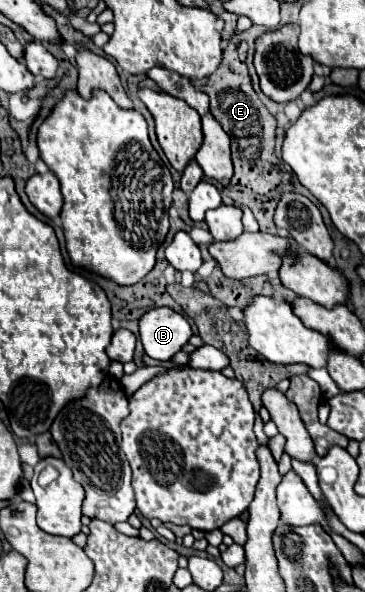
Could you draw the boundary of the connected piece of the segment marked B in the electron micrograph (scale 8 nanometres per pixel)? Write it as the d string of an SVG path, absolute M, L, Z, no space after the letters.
M153 308L139 320L139 330L145 354L161 362L171 360L193 336L193 330L183 314L177 314L171 308Z

